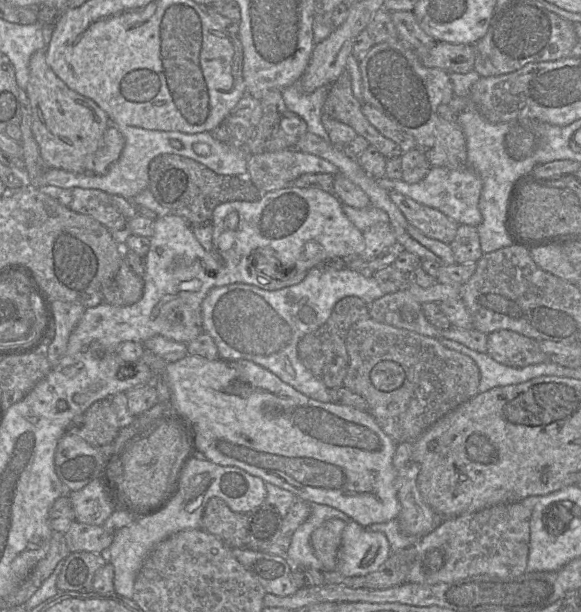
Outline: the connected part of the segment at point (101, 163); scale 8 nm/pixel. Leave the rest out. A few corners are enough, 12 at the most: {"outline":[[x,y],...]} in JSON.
{"outline":[[115,125],[104,132],[91,173],[105,174],[120,157],[124,136]]}

